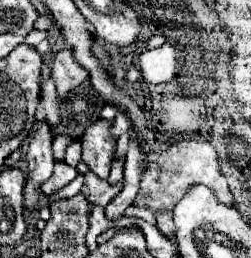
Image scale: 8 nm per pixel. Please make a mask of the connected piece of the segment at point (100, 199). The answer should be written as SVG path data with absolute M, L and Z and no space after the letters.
M87 171L85 173L85 187L83 187L83 195L87 197L89 203L93 205L101 205L101 207L107 207L107 203L111 199L115 199L123 189L123 181L111 185L109 181L105 179L99 179L93 171Z

